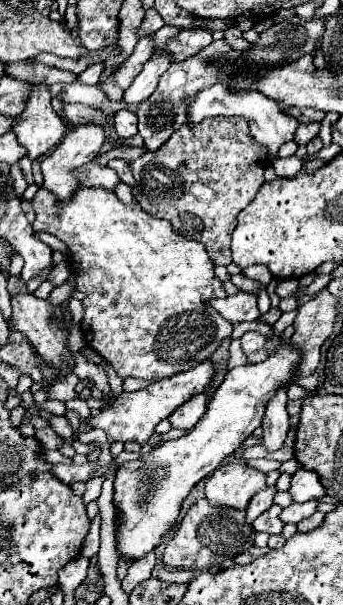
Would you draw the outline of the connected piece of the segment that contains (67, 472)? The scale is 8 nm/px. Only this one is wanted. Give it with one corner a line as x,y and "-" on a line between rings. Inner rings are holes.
86,461
82,465
70,465
70,463
60,463
52,465
52,475
58,477
62,483
72,485
74,481
88,481
90,473
98,469
98,461

